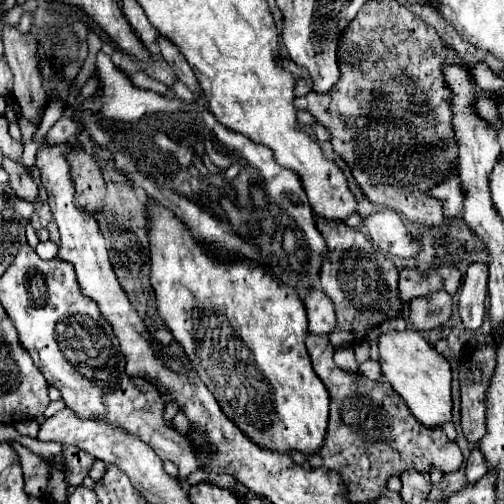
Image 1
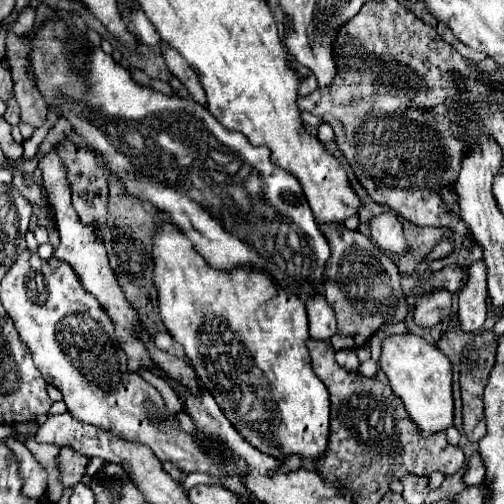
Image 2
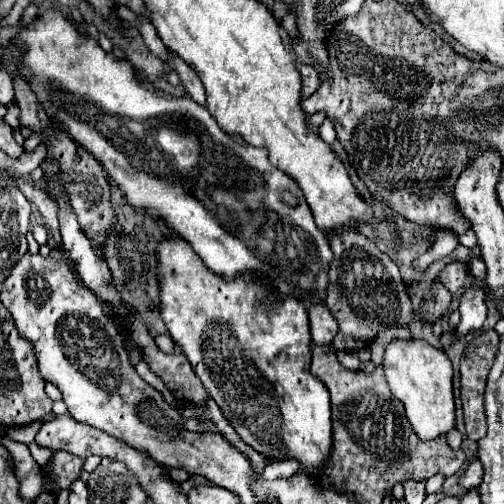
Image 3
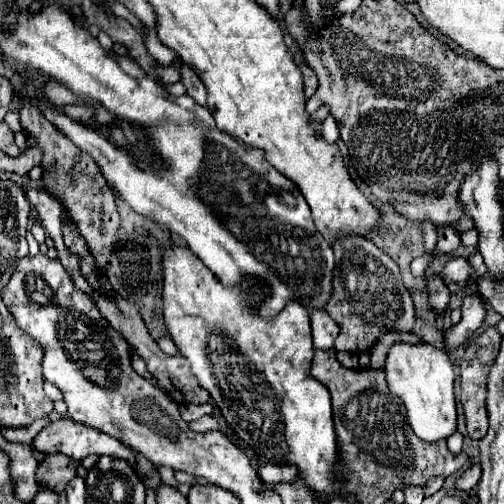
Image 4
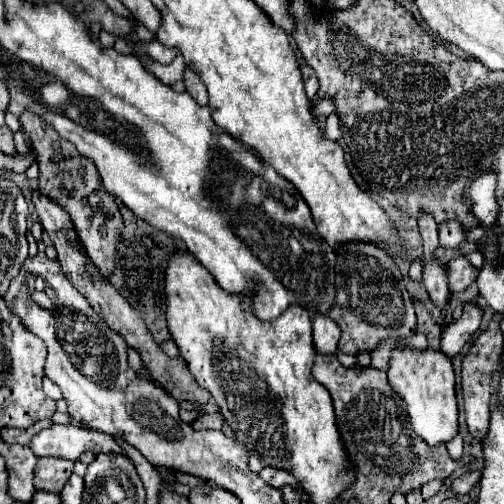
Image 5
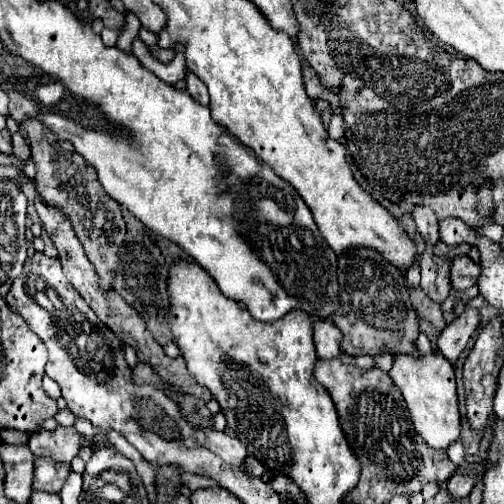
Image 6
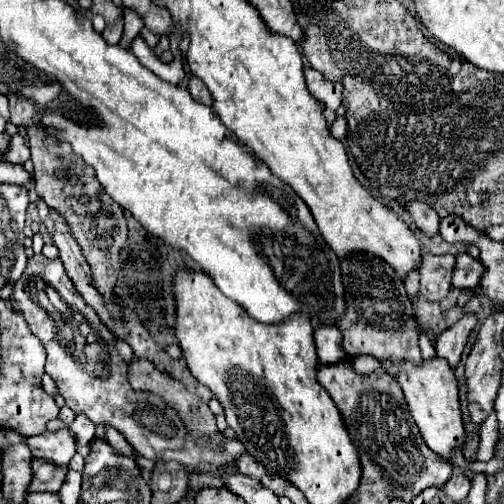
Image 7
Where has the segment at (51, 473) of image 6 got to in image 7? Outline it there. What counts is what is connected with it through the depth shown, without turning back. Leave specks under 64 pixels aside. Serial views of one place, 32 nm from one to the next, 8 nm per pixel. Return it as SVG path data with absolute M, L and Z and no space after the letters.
M34 458L32 460L32 484L30 492L58 492L60 486L64 484L68 466L56 466L50 460L44 458Z

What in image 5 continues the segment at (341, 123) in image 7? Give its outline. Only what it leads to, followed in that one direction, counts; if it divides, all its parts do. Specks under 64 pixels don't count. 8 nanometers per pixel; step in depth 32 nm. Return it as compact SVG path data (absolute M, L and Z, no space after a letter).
M328 118L328 120L326 120L324 136L326 136L328 140L340 140L340 138L342 138L342 128L340 128L340 120L338 120L338 118Z

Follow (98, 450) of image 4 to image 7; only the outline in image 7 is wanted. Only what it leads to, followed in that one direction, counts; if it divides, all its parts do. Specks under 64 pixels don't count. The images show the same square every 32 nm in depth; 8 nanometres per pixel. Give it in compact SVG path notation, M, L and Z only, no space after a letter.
M66 428L56 432L42 432L38 436L30 436L28 446L36 458L44 458L54 464L68 464L76 454L76 436Z

